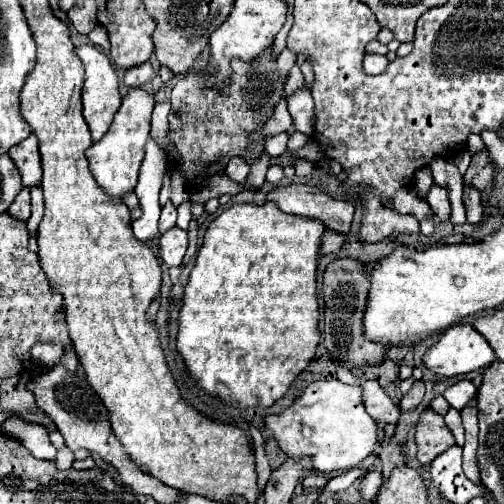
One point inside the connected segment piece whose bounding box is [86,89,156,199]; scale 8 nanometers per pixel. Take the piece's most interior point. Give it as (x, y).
(114, 161)

